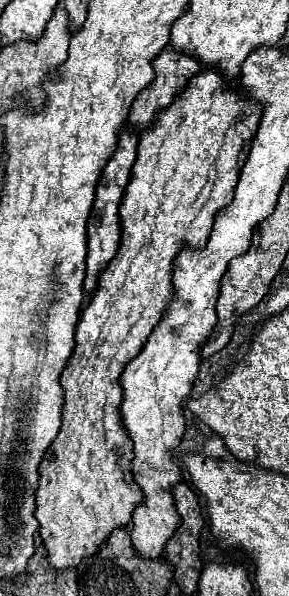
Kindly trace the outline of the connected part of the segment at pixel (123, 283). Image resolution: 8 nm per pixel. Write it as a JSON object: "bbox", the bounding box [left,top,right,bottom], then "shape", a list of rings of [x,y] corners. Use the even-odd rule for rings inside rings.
{"bbox":[35,67,261,569],"shape":[[[205,67],[199,71],[199,75],[193,77],[193,81],[189,81],[189,85],[185,87],[185,91],[179,95],[179,99],[173,101],[171,107],[167,107],[165,111],[159,111],[157,113],[157,121],[151,129],[143,131],[139,135],[139,151],[137,151],[137,159],[135,159],[135,165],[131,169],[131,181],[125,189],[125,195],[123,195],[123,201],[121,201],[121,207],[119,207],[119,215],[121,215],[121,245],[119,245],[119,251],[117,255],[109,261],[107,269],[101,273],[99,277],[99,285],[91,297],[91,303],[87,305],[87,309],[81,313],[79,317],[79,323],[77,323],[77,331],[75,331],[75,351],[71,353],[69,361],[67,361],[67,367],[65,371],[61,373],[61,387],[63,387],[63,397],[65,397],[65,403],[63,403],[63,409],[61,409],[61,431],[57,435],[57,439],[53,441],[53,445],[49,447],[49,455],[53,455],[53,459],[45,459],[39,467],[39,473],[41,473],[41,479],[39,479],[39,489],[37,489],[37,511],[35,511],[35,517],[39,521],[39,535],[43,539],[43,547],[47,549],[47,559],[49,563],[55,567],[55,569],[75,569],[83,557],[89,557],[93,555],[101,545],[103,541],[109,537],[109,533],[117,527],[125,527],[131,523],[131,515],[133,515],[133,509],[143,503],[143,491],[139,489],[139,485],[133,481],[133,473],[129,469],[129,463],[133,459],[133,441],[131,441],[126,429],[123,429],[121,425],[121,415],[119,415],[119,405],[121,405],[121,399],[123,399],[123,389],[119,385],[119,375],[121,371],[125,369],[125,365],[141,351],[141,347],[145,345],[145,339],[149,339],[149,331],[153,331],[153,327],[157,325],[157,321],[161,319],[163,315],[163,309],[167,305],[167,301],[171,299],[173,291],[171,291],[171,277],[173,277],[173,259],[179,255],[181,251],[181,245],[187,243],[189,247],[205,247],[207,243],[207,237],[211,233],[211,225],[213,225],[213,219],[215,219],[215,213],[221,209],[221,207],[227,207],[231,201],[233,201],[233,191],[235,191],[235,185],[237,185],[237,179],[239,179],[239,171],[241,167],[245,165],[245,159],[249,155],[249,141],[253,139],[253,135],[257,133],[257,121],[261,119],[261,107],[257,107],[255,101],[249,101],[245,99],[239,89],[231,87],[229,91],[225,91],[225,79],[219,77],[219,73],[215,73],[211,67]]]}

